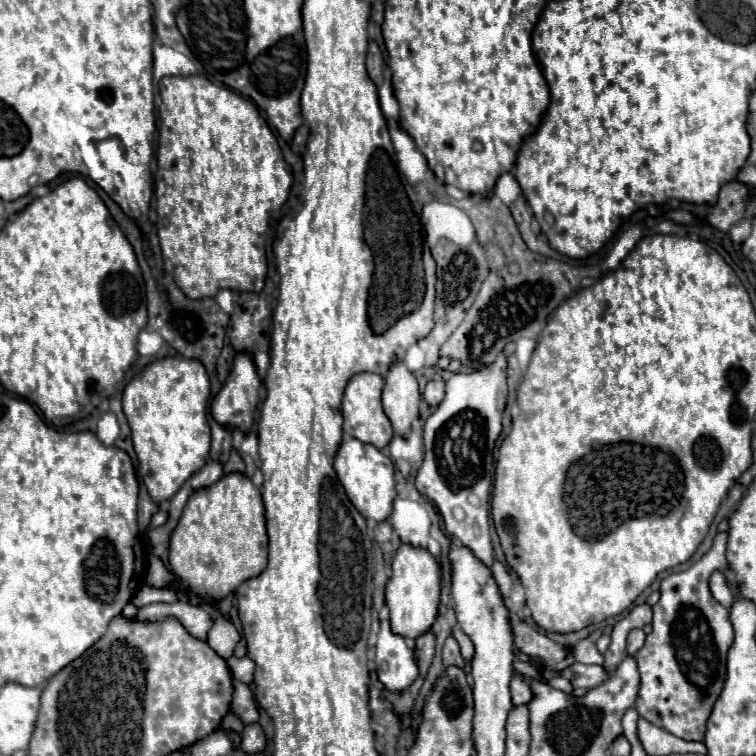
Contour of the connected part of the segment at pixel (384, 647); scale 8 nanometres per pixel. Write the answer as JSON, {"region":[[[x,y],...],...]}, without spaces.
{"region":[[[380,622],[378,642],[376,642],[376,672],[380,682],[390,692],[406,690],[418,676],[416,656],[402,636],[392,634],[390,622]]]}

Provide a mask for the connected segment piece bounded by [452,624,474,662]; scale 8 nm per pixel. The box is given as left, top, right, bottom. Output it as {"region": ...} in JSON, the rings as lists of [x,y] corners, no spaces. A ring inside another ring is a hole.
{"region":[[[456,624],[454,626],[454,632],[452,632],[454,636],[456,636],[456,640],[458,640],[458,644],[460,644],[460,650],[462,650],[462,656],[464,656],[464,660],[466,662],[472,662],[472,656],[474,656],[474,646],[472,646],[472,640],[460,630],[460,626]]]}

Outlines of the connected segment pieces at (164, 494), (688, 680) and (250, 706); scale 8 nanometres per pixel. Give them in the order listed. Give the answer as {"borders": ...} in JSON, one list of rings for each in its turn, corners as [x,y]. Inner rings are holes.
{"borders":[[[[166,356],[154,360],[138,376],[134,376],[124,388],[122,408],[130,424],[134,450],[140,462],[138,474],[144,480],[152,500],[158,504],[170,500],[176,494],[176,490],[192,476],[192,472],[198,472],[206,464],[210,452],[210,426],[206,420],[208,398],[210,398],[210,378],[206,374],[204,364],[196,358]]],[[[718,534],[714,538],[714,546],[708,554],[704,554],[696,564],[692,564],[684,572],[674,572],[666,576],[660,584],[660,600],[652,606],[654,610],[654,622],[652,632],[646,636],[644,646],[640,652],[636,652],[636,662],[640,670],[640,692],[636,700],[636,710],[642,718],[652,722],[658,728],[668,730],[670,734],[682,738],[682,740],[704,740],[706,734],[706,722],[712,714],[714,702],[718,700],[724,680],[726,680],[726,656],[728,648],[734,642],[734,630],[730,624],[728,610],[718,604],[710,590],[708,590],[708,578],[714,570],[726,570],[728,562],[724,560],[724,534]]],[[[234,682],[234,698],[232,698],[232,712],[236,712],[246,724],[258,722],[258,708],[252,698],[252,690],[244,682]]]]}

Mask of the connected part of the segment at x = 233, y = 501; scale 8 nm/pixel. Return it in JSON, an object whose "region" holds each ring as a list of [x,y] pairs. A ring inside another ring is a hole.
{"region":[[[240,472],[198,488],[186,502],[182,518],[170,536],[170,566],[182,582],[202,598],[220,600],[244,580],[258,576],[268,560],[268,534],[260,490]]]}

